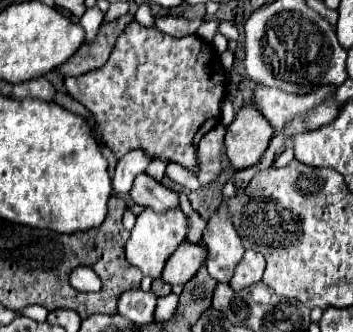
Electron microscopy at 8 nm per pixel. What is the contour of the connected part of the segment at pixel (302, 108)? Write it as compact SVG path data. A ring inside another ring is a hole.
M257 84L253 104L267 118L273 132L279 134L293 118L309 114L319 102L325 102L331 94L335 94L335 90L337 86L327 84L327 86L315 88L309 94L287 94L283 90Z

